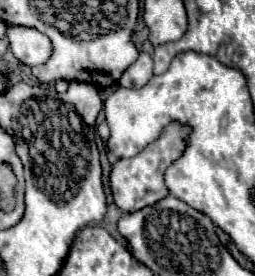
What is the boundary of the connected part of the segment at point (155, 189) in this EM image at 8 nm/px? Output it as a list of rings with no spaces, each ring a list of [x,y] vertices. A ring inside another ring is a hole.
[[[168,125],[164,129],[164,133],[160,135],[160,139],[156,139],[152,145],[148,145],[142,153],[138,153],[136,157],[130,157],[130,159],[120,159],[112,165],[112,169],[110,169],[110,189],[112,189],[114,203],[118,205],[120,211],[132,213],[134,209],[138,211],[142,207],[154,205],[156,201],[160,201],[168,195],[168,189],[164,185],[164,171],[166,171],[168,163],[172,163],[182,153],[184,135],[186,135],[184,127]]]

